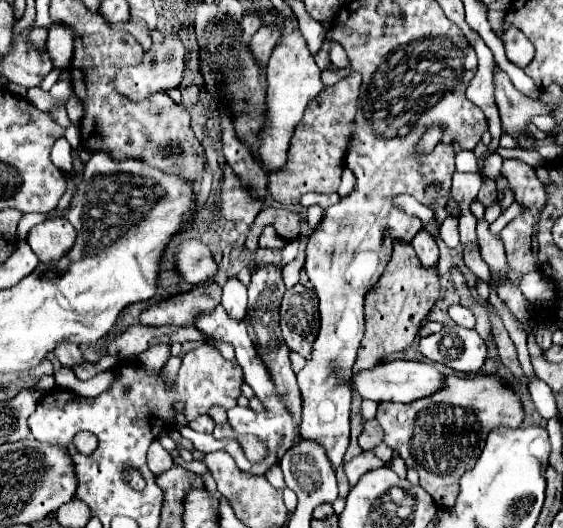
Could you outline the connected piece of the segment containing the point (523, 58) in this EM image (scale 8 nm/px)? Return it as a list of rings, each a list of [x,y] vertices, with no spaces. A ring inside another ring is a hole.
[[[503,21],[503,25],[501,25],[501,35],[499,35],[499,37],[501,37],[503,45],[505,45],[505,55],[507,55],[507,59],[509,59],[513,65],[525,69],[525,67],[531,63],[533,55],[535,55],[535,49],[533,49],[533,45],[529,43],[529,39],[527,39],[515,25],[505,23],[505,21]]]

